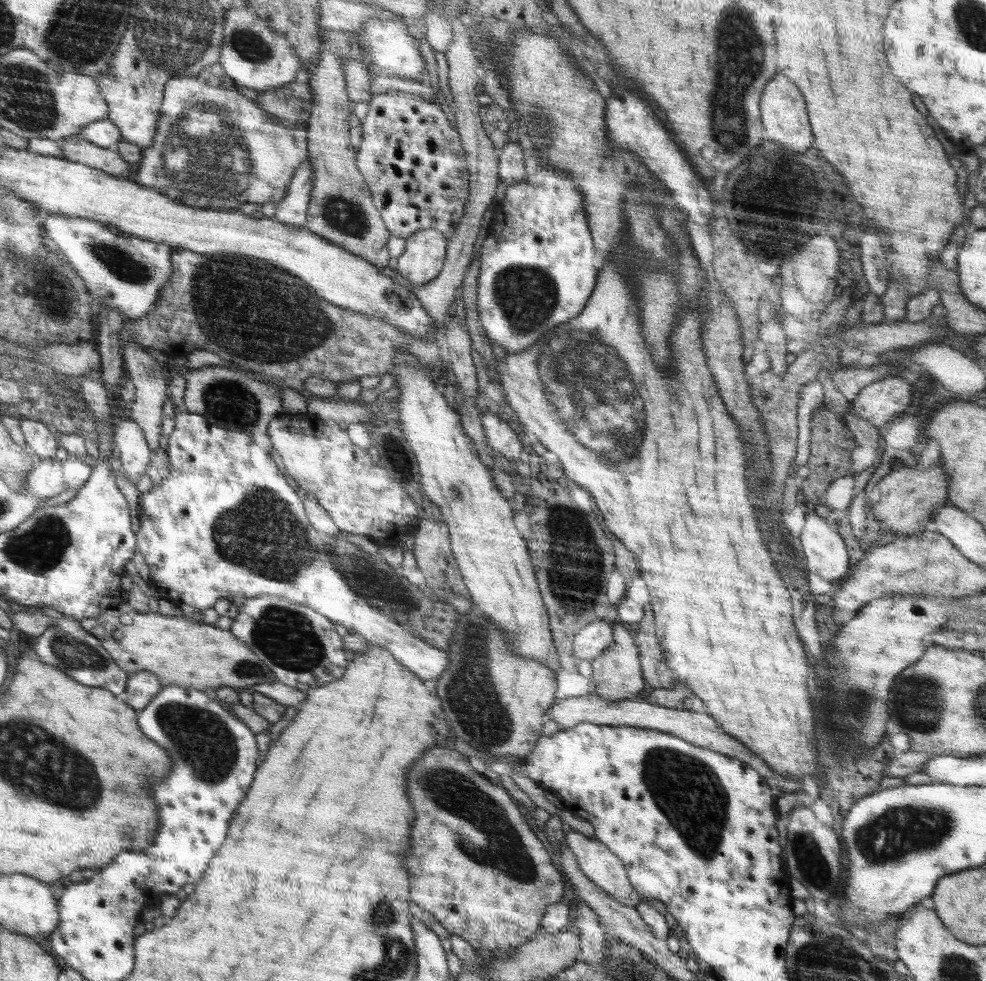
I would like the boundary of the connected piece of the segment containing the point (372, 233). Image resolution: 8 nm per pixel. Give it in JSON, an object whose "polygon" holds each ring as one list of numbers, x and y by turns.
{"polygon":[[327,29,321,34,321,48,317,67,309,70,308,85,313,92,311,98,310,118,306,122,308,130,308,153,309,160,312,163,312,171,314,171,314,188,310,194,310,206,307,209,307,219,302,228,312,231,313,234,320,235,326,241,333,243,335,246,345,247,346,250,353,252,355,255,361,255,362,258,369,260,376,265,378,269,386,271,388,264,388,230,386,230,385,221,379,210,370,198,370,190,366,186,365,178,358,172,356,168,356,152,350,146,350,134,348,134,348,116,354,110,355,102,350,102,349,94,346,94,346,74,343,66,347,60,352,59,352,44,356,42,352,32,341,30]]}

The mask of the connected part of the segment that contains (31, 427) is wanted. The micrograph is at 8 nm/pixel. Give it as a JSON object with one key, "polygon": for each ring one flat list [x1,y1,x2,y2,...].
{"polygon":[[25,418,20,420,21,431,24,434,26,445,34,454,37,460,52,459,56,454,56,440,43,421]]}

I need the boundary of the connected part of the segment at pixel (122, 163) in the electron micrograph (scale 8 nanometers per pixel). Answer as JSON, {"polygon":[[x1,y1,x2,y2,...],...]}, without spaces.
{"polygon":[[76,136,66,137,60,140,58,145,62,149,64,159,93,167,106,172,108,175,129,177,135,171,135,167,126,163,126,160,117,151,96,146,86,139]]}

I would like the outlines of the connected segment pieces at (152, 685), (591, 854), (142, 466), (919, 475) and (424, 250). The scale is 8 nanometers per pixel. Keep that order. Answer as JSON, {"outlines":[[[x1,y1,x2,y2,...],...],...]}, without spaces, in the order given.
{"outlines":[[[142,671,129,677,129,684,125,692,120,694,130,707,137,712,144,709,149,702,160,692,160,682,152,672]],[[567,828,565,841,574,853,582,872,594,882,594,884,597,884,610,896,613,896,620,904,635,907,638,903,643,901,643,898,638,894,638,891,632,886,632,883,627,877,622,859,618,858,605,843,600,842,594,836,585,836,580,832]],[[130,416,116,425,114,431,113,442,120,455,117,459,119,466,125,478,137,484,139,478,145,474,152,456,149,443,146,442,138,423]],[[941,460,930,468,900,467,883,476,876,487,880,490,880,500,872,505,870,518,878,520,882,528,888,528,900,537,923,532,926,523,949,500,947,474,943,471]],[[422,230,405,239,405,251,396,268,406,280,422,286,433,281,444,268,448,242,438,230]]]}

